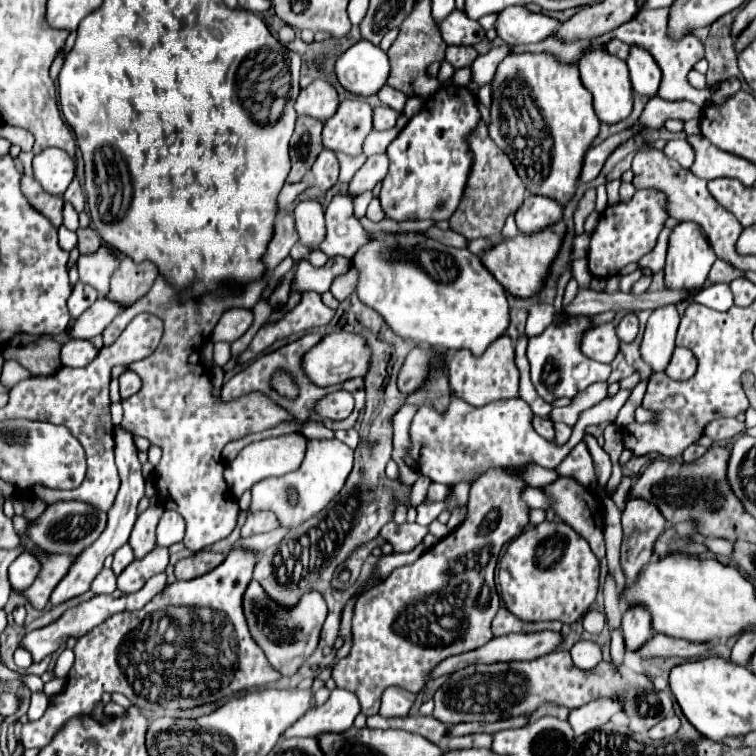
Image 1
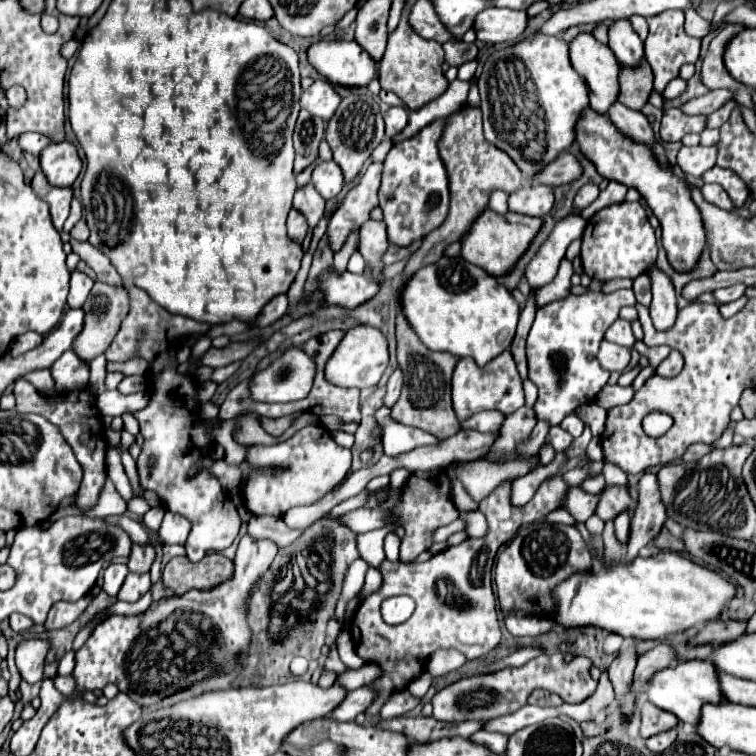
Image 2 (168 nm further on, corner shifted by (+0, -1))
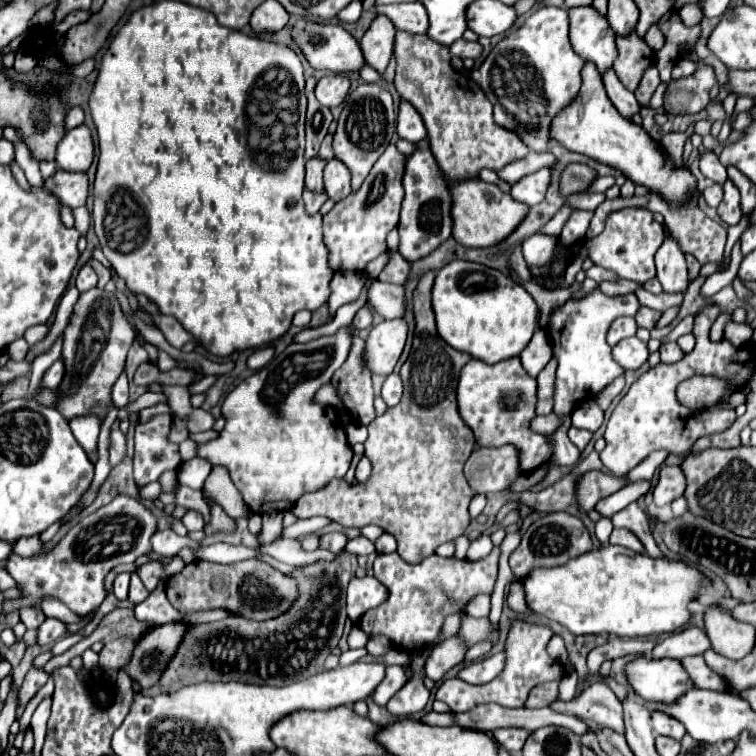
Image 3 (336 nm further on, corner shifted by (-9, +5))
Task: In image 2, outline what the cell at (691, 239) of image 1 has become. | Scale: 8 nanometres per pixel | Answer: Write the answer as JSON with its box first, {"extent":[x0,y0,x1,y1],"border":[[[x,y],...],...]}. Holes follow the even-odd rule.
{"extent":[576,106,706,272],"border":[[[590,106],[580,114],[576,134],[576,144],[580,152],[596,166],[600,176],[604,176],[606,180],[616,180],[626,188],[634,188],[642,194],[642,198],[646,200],[652,214],[658,218],[662,226],[662,244],[666,248],[670,264],[680,272],[692,270],[704,248],[706,232],[700,210],[692,202],[688,184],[682,182],[670,166],[662,166],[656,160],[654,150],[650,146],[624,136],[620,130],[616,130],[616,126],[610,122],[606,114],[594,112]]]}

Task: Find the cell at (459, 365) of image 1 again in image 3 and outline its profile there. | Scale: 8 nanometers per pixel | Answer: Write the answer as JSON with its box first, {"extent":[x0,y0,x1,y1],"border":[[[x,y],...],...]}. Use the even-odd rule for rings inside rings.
{"extent":[457,356,551,472],"border":[[[517,356],[515,360],[503,360],[499,364],[485,364],[477,358],[471,358],[461,370],[457,386],[457,404],[461,418],[473,430],[479,446],[515,444],[517,450],[521,452],[523,472],[539,468],[543,462],[549,460],[551,454],[549,444],[541,434],[525,430],[529,420],[535,416],[535,402],[537,402],[537,382],[525,372]]]}

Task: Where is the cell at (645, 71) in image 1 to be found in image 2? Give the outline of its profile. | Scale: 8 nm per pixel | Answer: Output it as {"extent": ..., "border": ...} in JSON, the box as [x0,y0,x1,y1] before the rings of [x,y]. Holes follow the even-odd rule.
{"extent":[608,18,644,66],"border":[[[628,18],[614,20],[608,26],[608,46],[614,52],[614,56],[618,58],[618,62],[626,66],[634,66],[644,56],[644,44],[638,38],[638,34],[634,32]]]}

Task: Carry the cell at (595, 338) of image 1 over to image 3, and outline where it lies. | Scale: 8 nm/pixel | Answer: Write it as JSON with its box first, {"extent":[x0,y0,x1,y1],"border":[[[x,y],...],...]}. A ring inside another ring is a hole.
{"extent":[613,338,649,370],"border":[[[627,338],[621,340],[615,348],[613,348],[613,360],[619,362],[625,370],[637,370],[641,364],[645,364],[649,358],[647,352],[647,344],[641,342],[639,338]]]}

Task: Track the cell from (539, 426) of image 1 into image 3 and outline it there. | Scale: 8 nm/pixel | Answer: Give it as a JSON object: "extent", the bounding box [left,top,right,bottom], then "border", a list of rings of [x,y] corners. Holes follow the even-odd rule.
{"extent":[569,426,591,450],"border":[[[571,426],[571,428],[569,428],[569,440],[571,440],[579,450],[583,450],[583,448],[587,446],[587,442],[591,440],[591,432],[589,432],[589,430],[579,430],[579,428]]]}

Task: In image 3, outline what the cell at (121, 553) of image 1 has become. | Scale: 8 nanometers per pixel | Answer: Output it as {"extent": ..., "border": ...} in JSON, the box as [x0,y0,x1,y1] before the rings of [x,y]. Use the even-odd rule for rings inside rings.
{"extent":[113,572,129,600],"border":[[[121,572],[115,576],[115,582],[113,582],[113,594],[119,598],[119,600],[127,600],[127,592],[129,592],[129,572]]]}

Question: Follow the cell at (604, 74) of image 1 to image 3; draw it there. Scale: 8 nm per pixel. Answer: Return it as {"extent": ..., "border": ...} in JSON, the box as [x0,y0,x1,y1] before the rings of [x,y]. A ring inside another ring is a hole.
{"extent":[569,6,617,74],"border":[[[593,6],[569,10],[569,32],[573,50],[583,60],[591,60],[597,66],[599,74],[607,72],[607,68],[613,66],[613,60],[617,56],[617,36]]]}

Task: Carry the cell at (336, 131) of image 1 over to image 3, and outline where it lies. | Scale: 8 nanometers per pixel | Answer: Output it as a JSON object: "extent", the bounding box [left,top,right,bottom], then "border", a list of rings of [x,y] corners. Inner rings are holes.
{"extent":[333,84,395,192],"border":[[[361,84],[353,92],[349,92],[339,122],[337,132],[333,136],[333,152],[335,158],[339,158],[351,172],[351,188],[357,192],[371,172],[375,160],[381,156],[383,148],[391,142],[391,136],[395,132],[395,110],[391,94],[379,86],[379,84]]]}

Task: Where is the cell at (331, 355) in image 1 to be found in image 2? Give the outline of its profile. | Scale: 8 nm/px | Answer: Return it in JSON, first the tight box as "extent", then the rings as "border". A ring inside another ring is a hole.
{"extent":[326,326,388,388],"border":[[[356,326],[346,332],[344,340],[340,342],[338,350],[332,354],[330,362],[326,364],[326,378],[342,388],[372,388],[380,382],[384,370],[388,366],[388,340],[386,336],[374,326]]]}

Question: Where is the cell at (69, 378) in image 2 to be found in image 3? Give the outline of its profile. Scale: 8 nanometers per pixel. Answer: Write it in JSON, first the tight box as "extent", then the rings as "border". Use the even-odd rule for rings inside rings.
{"extent":[43,358,63,388],"border":[[[59,358],[59,360],[45,372],[43,384],[45,384],[47,388],[57,388],[57,386],[59,386],[59,380],[63,380],[63,358]]]}

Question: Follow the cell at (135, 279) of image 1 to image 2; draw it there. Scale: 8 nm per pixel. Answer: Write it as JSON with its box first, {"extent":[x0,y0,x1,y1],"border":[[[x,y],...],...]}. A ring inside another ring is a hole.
{"extent":[72,282,128,362],"border":[[[96,282],[94,288],[90,290],[90,296],[82,304],[82,310],[84,310],[86,318],[84,318],[82,332],[72,342],[72,350],[76,352],[76,356],[82,362],[92,362],[96,356],[106,352],[106,348],[112,344],[112,340],[114,340],[114,336],[120,328],[120,322],[126,318],[126,314],[128,314],[128,294],[122,286],[114,288],[114,286]]]}

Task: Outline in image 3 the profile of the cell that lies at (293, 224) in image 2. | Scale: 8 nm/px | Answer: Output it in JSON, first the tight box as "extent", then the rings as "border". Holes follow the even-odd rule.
{"extent":[303,190,327,214],"border":[[[305,190],[303,192],[303,202],[305,202],[305,212],[307,214],[317,214],[319,212],[319,208],[321,208],[321,204],[327,200],[327,196],[325,194],[315,194],[315,192],[309,192],[309,190]]]}

